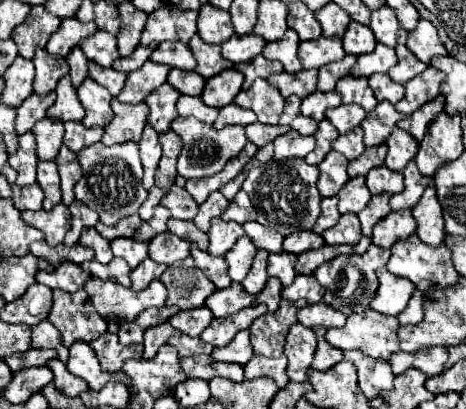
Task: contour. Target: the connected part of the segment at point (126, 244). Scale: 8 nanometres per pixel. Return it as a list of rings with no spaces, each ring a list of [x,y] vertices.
[[[115,238],[111,242],[111,252],[117,258],[123,258],[133,270],[147,258],[147,242],[135,242],[131,238]]]

